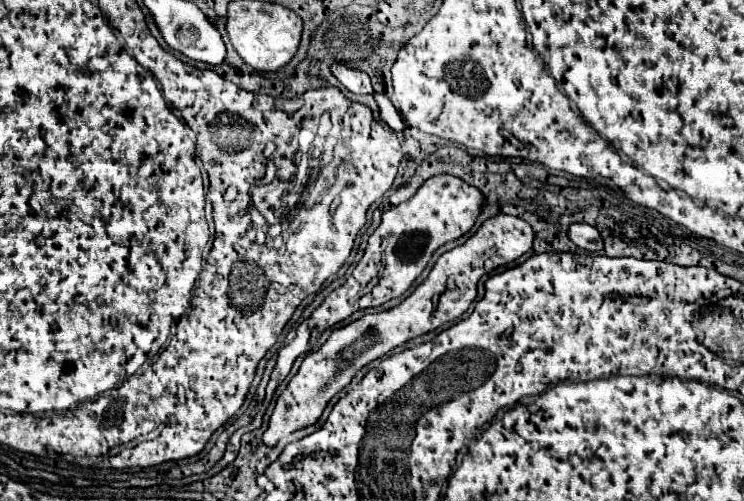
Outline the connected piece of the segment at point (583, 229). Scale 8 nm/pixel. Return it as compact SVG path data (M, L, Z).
M583 222L571 224L567 234L569 234L571 242L575 242L575 244L577 244L579 248L583 248L583 250L597 252L597 250L603 248L601 234L597 232L597 228L593 228L593 226L589 226L589 224L583 224Z

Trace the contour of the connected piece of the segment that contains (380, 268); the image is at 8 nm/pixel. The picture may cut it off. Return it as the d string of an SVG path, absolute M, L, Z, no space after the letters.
M437 174L429 178L415 192L415 196L383 212L383 220L379 228L371 234L365 254L355 266L353 274L347 278L347 282L341 288L335 288L305 322L299 324L295 340L279 352L277 366L271 374L271 396L275 388L287 378L295 358L313 350L313 340L317 340L321 332L345 320L357 310L365 310L369 306L381 306L393 298L399 298L403 292L407 292L413 280L427 266L431 254L441 244L455 240L471 230L471 226L475 224L475 218L481 212L483 202L485 198L475 186L449 174Z

